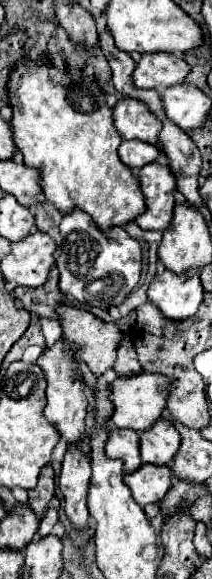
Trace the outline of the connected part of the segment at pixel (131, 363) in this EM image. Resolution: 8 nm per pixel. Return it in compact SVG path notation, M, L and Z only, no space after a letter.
M129 337L123 339L119 351L117 351L117 361L115 361L115 373L117 375L129 375L129 373L139 373L141 365L137 361L137 355L135 355L135 349L133 349L133 343Z

